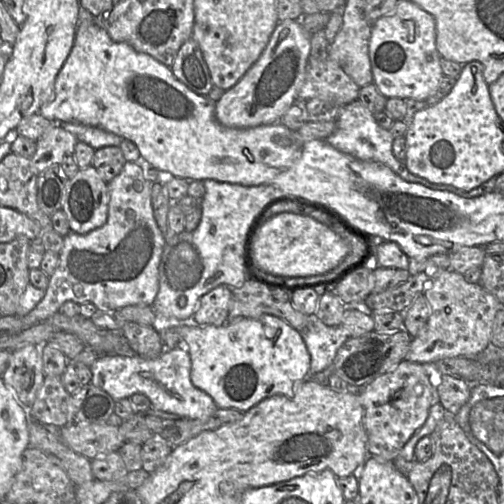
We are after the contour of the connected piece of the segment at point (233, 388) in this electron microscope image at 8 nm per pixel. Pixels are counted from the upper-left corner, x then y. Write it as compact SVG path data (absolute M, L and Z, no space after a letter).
M274 315L234 319L222 326L200 326L192 320L155 316L154 328L157 331L175 330L179 334L183 347L190 355L192 384L206 392L218 408L235 408L245 413L271 396L294 397L298 386L310 375L310 354L301 333Z

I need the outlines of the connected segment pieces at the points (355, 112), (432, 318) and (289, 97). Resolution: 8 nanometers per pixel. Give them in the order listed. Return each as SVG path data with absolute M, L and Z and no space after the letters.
M356 99L346 106L342 106L335 123L336 129L334 133L326 138L326 141L331 146L360 160L380 162L389 167L394 173L407 182L419 183L430 189L447 191L464 198L475 198L494 191L495 182L498 176L493 176L488 181L470 191L463 191L451 185L429 182L428 180L409 172L405 164L400 162L393 154L392 146L395 139L393 135L389 130L378 124L373 113L364 106L359 99Z
M445 269L430 280L424 295L430 315L424 330L413 337L405 360L435 364L445 358L476 358L491 344L494 319L502 304L479 283L469 283L463 274Z
M298 21L278 22L258 60L216 102L215 117L218 122L236 129L279 123L282 115L297 101L304 82L311 50L311 35Z

